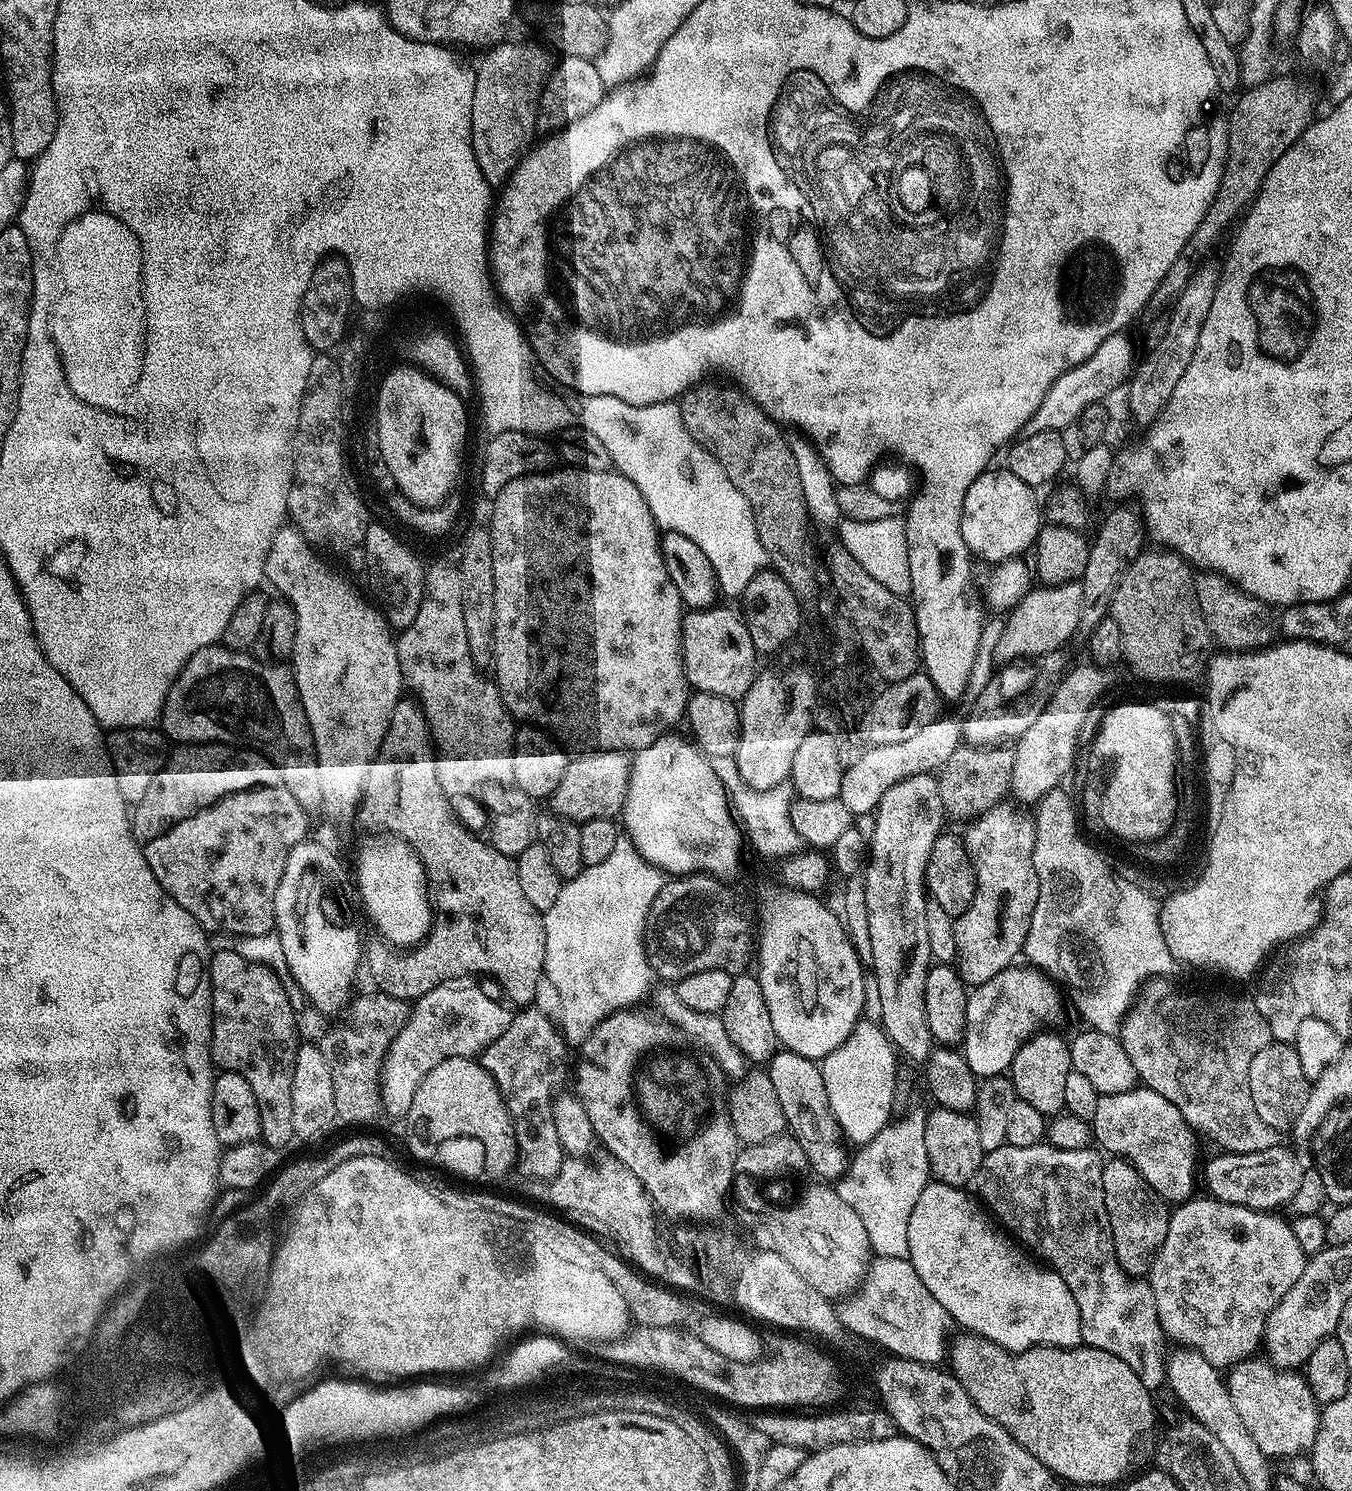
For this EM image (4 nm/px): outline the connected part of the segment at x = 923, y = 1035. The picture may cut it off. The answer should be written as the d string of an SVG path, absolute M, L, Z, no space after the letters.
M920 773L906 777L890 786L874 811L876 825L870 832L870 859L863 873L864 893L870 926L870 976L876 979L876 1000L880 1003L878 1023L888 1036L888 1041L901 1057L923 1062L934 1047L930 1022L926 1018L926 974L934 959L930 950L926 928L926 895L924 875L930 858L930 850L945 827L946 809L940 793L940 781L935 775Z

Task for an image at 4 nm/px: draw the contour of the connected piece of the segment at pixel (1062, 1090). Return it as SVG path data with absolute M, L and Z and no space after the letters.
M1037 1031L1035 1034L1029 1036L1015 1052L1011 1053L1012 1072L1010 1071L1010 1079L1019 1099L1030 1102L1030 1106L1034 1106L1034 1110L1041 1112L1046 1118L1052 1118L1065 1111L1064 1095L1066 1094L1068 1077L1073 1075L1074 1072L1072 1067L1074 1052L1073 1049L1068 1049L1067 1042L1058 1033L1042 1031Z

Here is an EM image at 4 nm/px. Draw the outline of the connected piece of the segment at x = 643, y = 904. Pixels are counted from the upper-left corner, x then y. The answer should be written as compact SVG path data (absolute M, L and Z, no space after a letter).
M617 838L614 842L614 850L610 850L610 854L606 858L602 858L602 862L598 862L598 866L585 866L573 880L565 880L561 883L560 889L558 890L558 898L554 898L554 906L550 906L550 910L543 913L544 929L546 930L544 975L550 978L550 982L554 982L558 994L562 997L562 1006L560 1007L558 1020L562 1025L563 1034L569 1045L583 1045L590 1038L590 1030L592 1028L597 1028L610 1013L617 1012L627 1006L639 1005L639 1000L642 999L648 991L648 995L653 991L654 983L652 984L652 980L654 981L654 973L649 949L644 949L644 928L647 929L649 927L652 901L659 897L665 881L665 873L650 863L648 859L636 849L636 844L631 838Z

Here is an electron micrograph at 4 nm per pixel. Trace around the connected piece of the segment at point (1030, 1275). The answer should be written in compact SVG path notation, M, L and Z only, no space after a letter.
M930 1182L922 1194L918 1194L918 1202L914 1202L908 1223L907 1259L912 1261L926 1289L938 1302L948 1304L948 1308L960 1308L960 1300L964 1300L964 1304L968 1304L972 1312L980 1312L980 1320L992 1324L992 1328L996 1328L996 1324L1032 1324L1032 1336L1040 1336L1041 1345L1077 1347L1080 1315L1078 1302L1074 1302L1074 1294L1070 1294L1070 1286L1066 1286L1063 1278L1051 1267L1035 1264L1031 1260L1033 1257L1019 1243L1011 1244L1007 1240L1009 1237L990 1219L989 1213L964 1191L963 1187L954 1184Z

